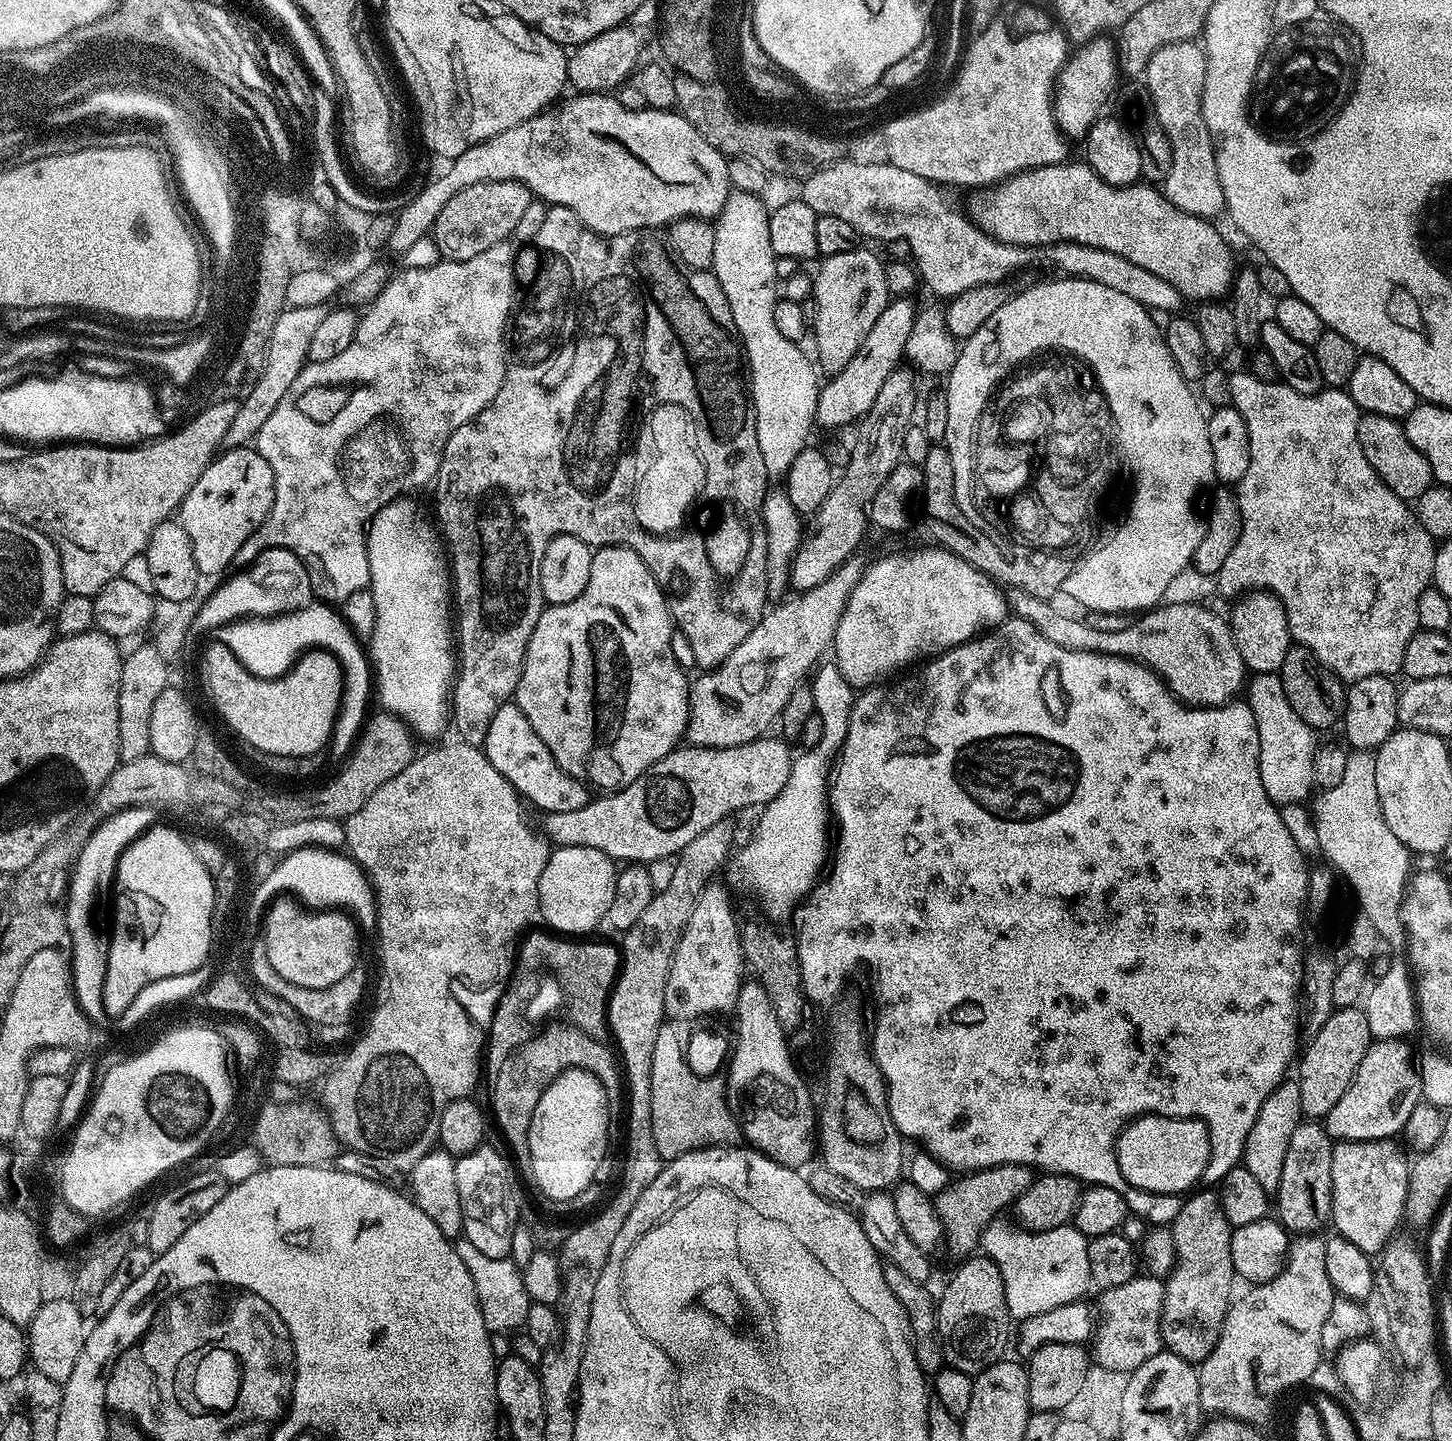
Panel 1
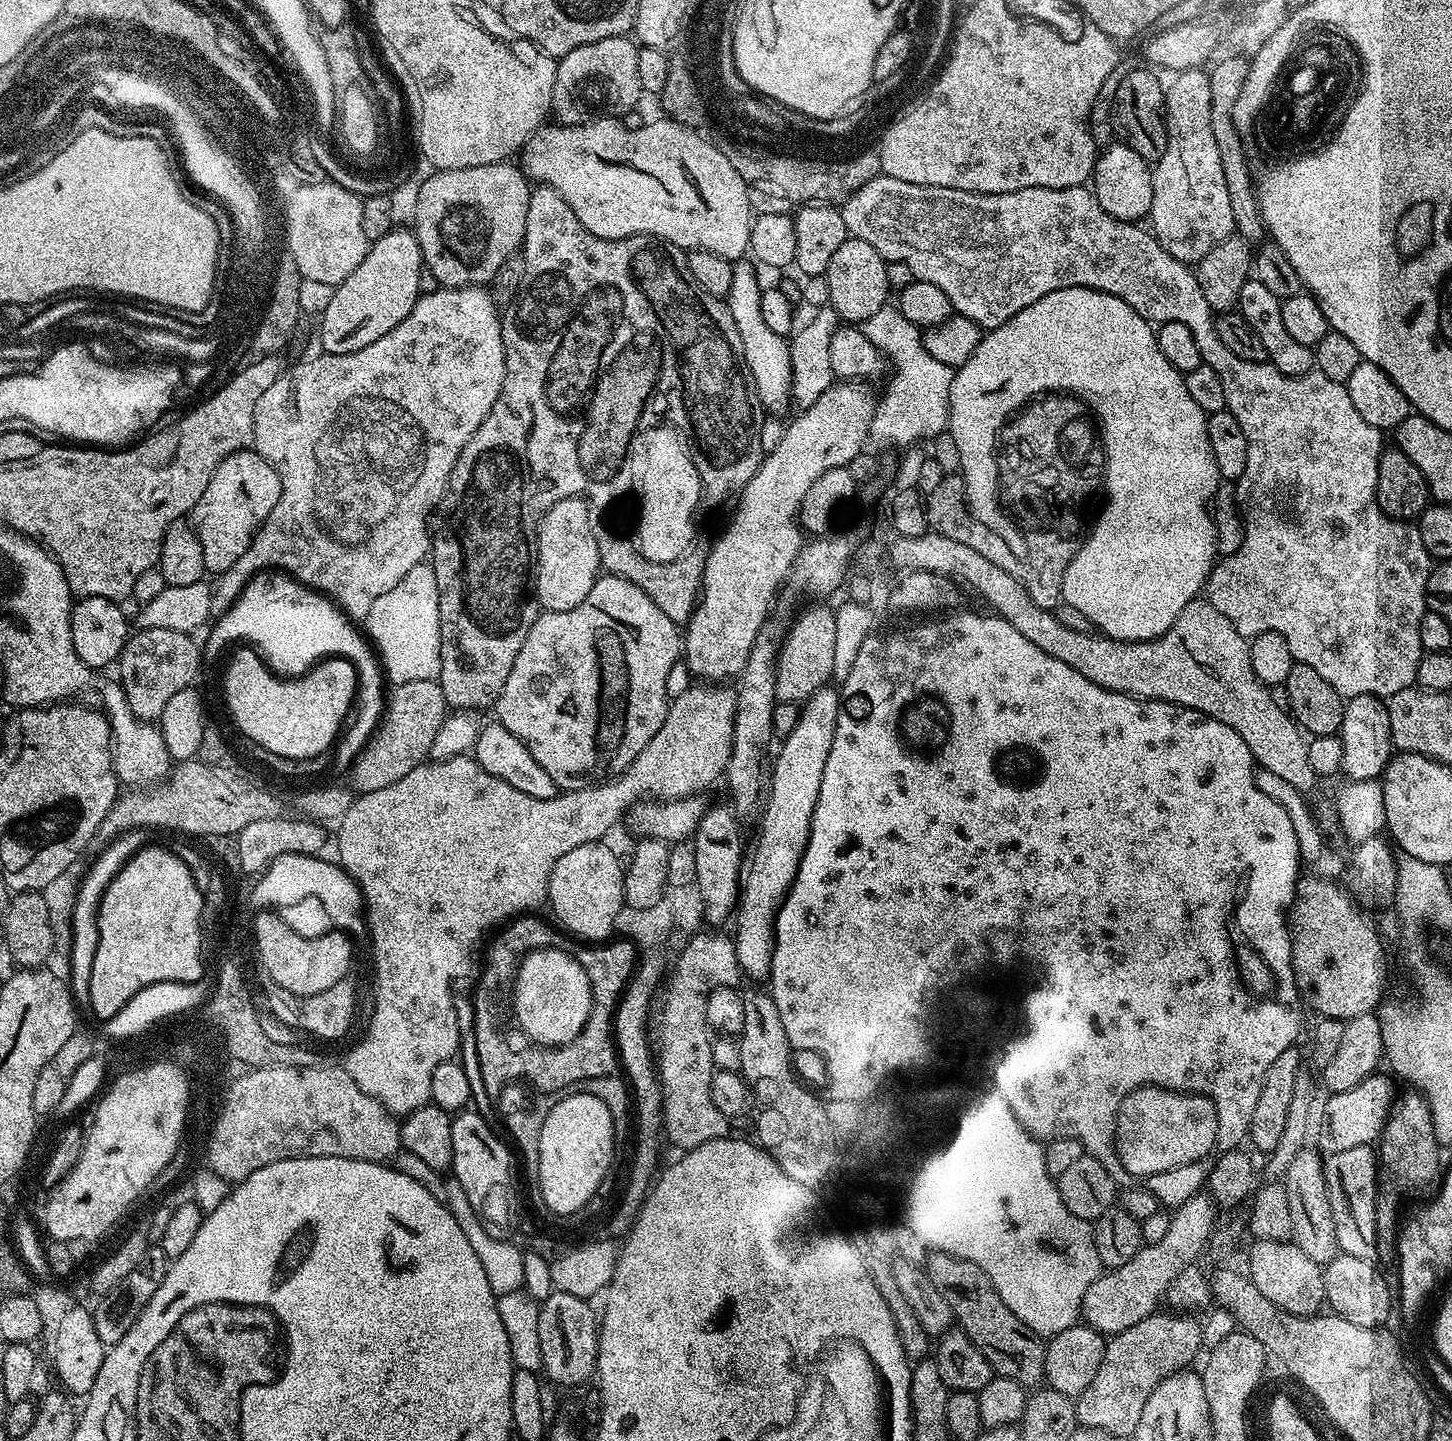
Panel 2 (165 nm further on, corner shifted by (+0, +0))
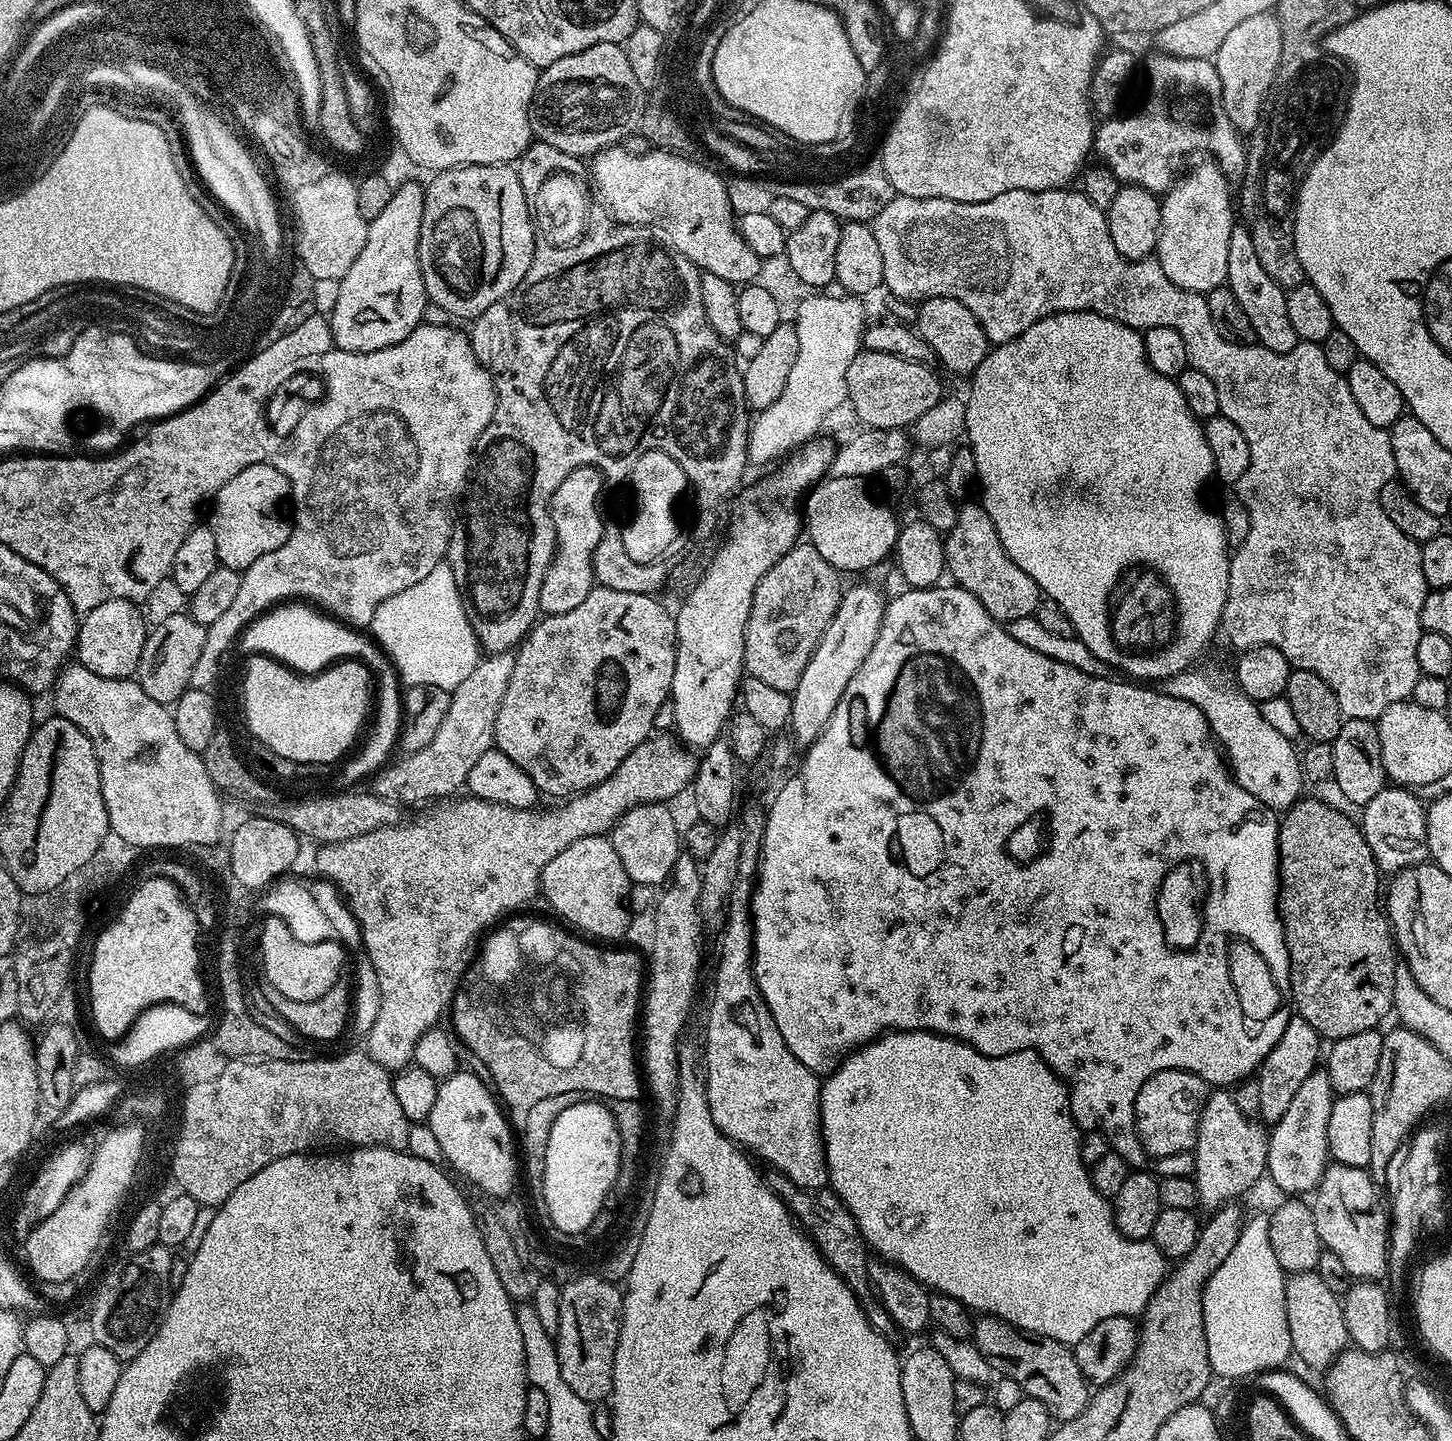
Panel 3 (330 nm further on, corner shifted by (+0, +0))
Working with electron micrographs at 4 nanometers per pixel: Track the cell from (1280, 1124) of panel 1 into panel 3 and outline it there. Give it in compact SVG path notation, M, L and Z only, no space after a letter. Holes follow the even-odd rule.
M1299 1014L1293 1015L1292 1019L1288 1021L1282 1038L1278 1038L1274 1050L1270 1050L1270 1054L1266 1054L1266 1058L1260 1063L1259 1069L1254 1076L1254 1079L1258 1082L1260 1096L1260 1111L1258 1116L1265 1125L1271 1126L1279 1122L1282 1114L1286 1114L1286 1109L1290 1106L1290 1101L1294 1099L1294 1094L1297 1092L1298 1086L1302 1086L1302 1082L1306 1082L1306 1078L1321 1063L1322 1048L1320 1052L1320 1044L1322 1045L1322 1037L1316 1033L1314 1026L1310 1026L1310 1022L1306 1022Z

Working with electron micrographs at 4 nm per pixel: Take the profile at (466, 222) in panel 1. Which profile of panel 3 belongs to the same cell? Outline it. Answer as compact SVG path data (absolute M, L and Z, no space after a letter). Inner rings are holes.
M463 164L460 168L446 168L437 171L433 176L436 177L430 182L427 181L424 189L422 230L420 231L420 241L418 242L418 258L420 259L422 278L424 279L424 289L429 301L448 311L452 318L468 322L478 314L482 314L482 310L487 310L489 306L507 301L511 297L513 290L522 282L522 278L526 278L526 270L530 270L530 262L534 258L538 247L538 236L534 231L534 216L530 211L529 197L525 195L522 182L512 164Z

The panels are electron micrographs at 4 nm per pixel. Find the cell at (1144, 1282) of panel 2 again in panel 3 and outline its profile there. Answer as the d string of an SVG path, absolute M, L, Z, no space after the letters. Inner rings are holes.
M1228 1090L1209 1091L1204 1108L1200 1112L1200 1125L1197 1128L1196 1145L1196 1172L1194 1179L1201 1209L1215 1210L1224 1204L1233 1203L1247 1188L1252 1188L1260 1180L1260 1175L1265 1175L1268 1166L1268 1137L1265 1125L1259 1119L1247 1116L1238 1108L1235 1095Z

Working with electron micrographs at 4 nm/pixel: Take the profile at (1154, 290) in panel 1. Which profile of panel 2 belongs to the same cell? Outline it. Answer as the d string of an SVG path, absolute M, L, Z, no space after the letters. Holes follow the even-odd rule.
M881 174L866 182L866 186L862 186L843 201L840 213L848 227L849 237L870 242L870 246L874 246L874 250L878 250L878 254L886 262L896 266L901 264L910 266L915 279L934 282L934 286L938 286L938 290L943 290L946 298L950 298L953 313L970 318L980 330L991 330L1002 326L1002 322L1014 318L1018 310L1026 310L1030 302L1038 302L1038 298L1046 298L1046 294L1054 294L1054 290L1067 288L1093 288L1099 292L1114 294L1122 298L1126 306L1142 314L1144 320L1155 322L1157 325L1166 322L1184 323L1193 332L1194 342L1198 342L1198 354L1202 363L1218 373L1226 393L1226 410L1234 414L1234 418L1238 418L1238 423L1246 434L1246 470L1242 470L1239 480L1235 481L1236 503L1240 506L1240 513L1244 515L1242 546L1238 546L1234 554L1217 559L1212 565L1212 572L1208 576L1206 585L1208 603L1214 606L1214 610L1218 610L1218 614L1226 614L1226 618L1230 618L1238 634L1249 638L1267 632L1282 634L1282 638L1286 638L1286 646L1290 646L1293 661L1318 670L1318 674L1322 674L1322 678L1326 678L1326 682L1330 682L1330 686L1334 686L1334 690L1338 690L1338 694L1342 697L1351 698L1370 694L1387 698L1398 694L1398 690L1406 690L1416 684L1418 662L1424 652L1422 642L1418 638L1418 626L1426 611L1424 595L1428 585L1428 574L1434 567L1434 561L1429 556L1426 546L1422 546L1422 534L1415 523L1395 520L1394 517L1387 516L1378 506L1376 501L1378 462L1381 452L1386 447L1386 441L1380 437L1383 436L1381 429L1370 426L1370 422L1365 422L1358 415L1358 409L1354 407L1354 402L1350 402L1350 394L1345 385L1330 381L1326 375L1317 370L1301 376L1287 376L1267 362L1262 364L1246 362L1230 354L1230 350L1226 350L1225 344L1222 343L1222 338L1218 338L1216 316L1207 304L1205 295L1202 294L1202 287L1199 285L1195 271L1178 258L1171 256L1147 227L1131 220L1110 218L1110 214L1106 214L1106 210L1098 206L1098 198L1093 194L1091 187L1027 188L1006 194L978 194L966 190L954 190L946 186L918 186L914 182L902 182L902 178L890 178Z

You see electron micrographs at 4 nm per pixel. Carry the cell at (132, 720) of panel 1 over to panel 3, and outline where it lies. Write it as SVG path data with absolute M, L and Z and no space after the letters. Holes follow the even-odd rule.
M187 611L174 614L174 618L166 618L166 622L151 625L142 646L142 658L134 677L136 683L150 694L150 698L154 698L154 702L175 705L177 698L190 687L190 674L194 674L194 665L198 663L205 642L205 625L197 622Z

